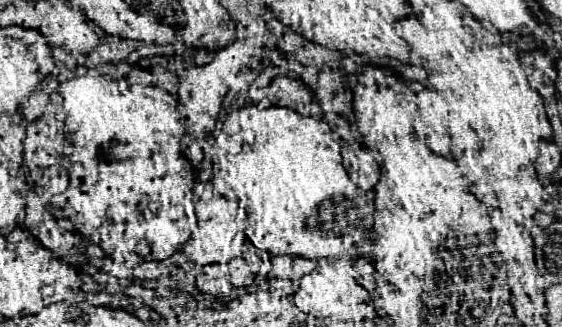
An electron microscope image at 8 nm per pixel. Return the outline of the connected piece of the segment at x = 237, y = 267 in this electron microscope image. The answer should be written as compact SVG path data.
M235 257L227 263L227 269L229 269L229 277L231 277L231 283L233 287L251 287L253 283L253 273L249 271L247 263L241 259L241 257Z

